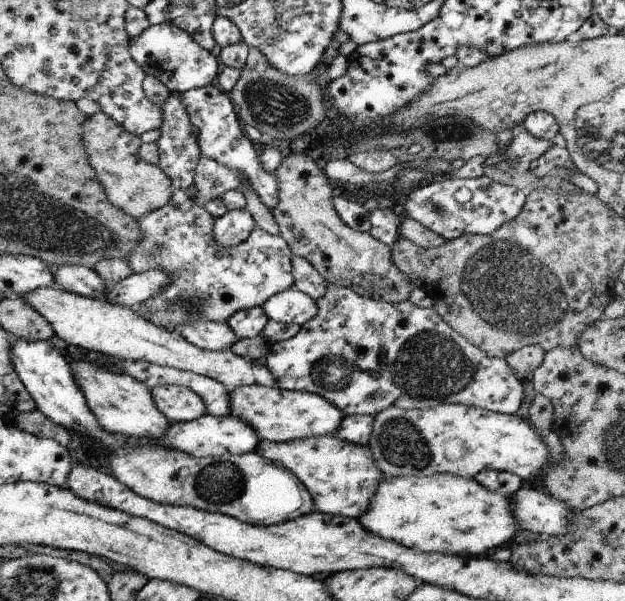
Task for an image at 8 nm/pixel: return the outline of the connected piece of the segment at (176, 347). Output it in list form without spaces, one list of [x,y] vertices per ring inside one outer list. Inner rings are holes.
[[[41,287],[35,291],[25,293],[22,299],[27,301],[39,315],[53,327],[55,335],[75,347],[82,347],[89,351],[97,351],[103,355],[115,355],[120,359],[133,359],[133,361],[147,361],[159,366],[173,367],[174,369],[192,371],[201,376],[209,377],[218,383],[221,383],[229,392],[237,387],[245,387],[249,385],[275,387],[277,381],[275,375],[267,369],[265,365],[255,365],[254,361],[247,358],[238,357],[232,353],[230,349],[221,349],[221,351],[208,351],[195,347],[188,343],[179,332],[171,331],[162,326],[157,326],[151,321],[140,317],[131,308],[116,304],[111,304],[108,301],[98,300],[97,298],[82,297],[58,287]]]

